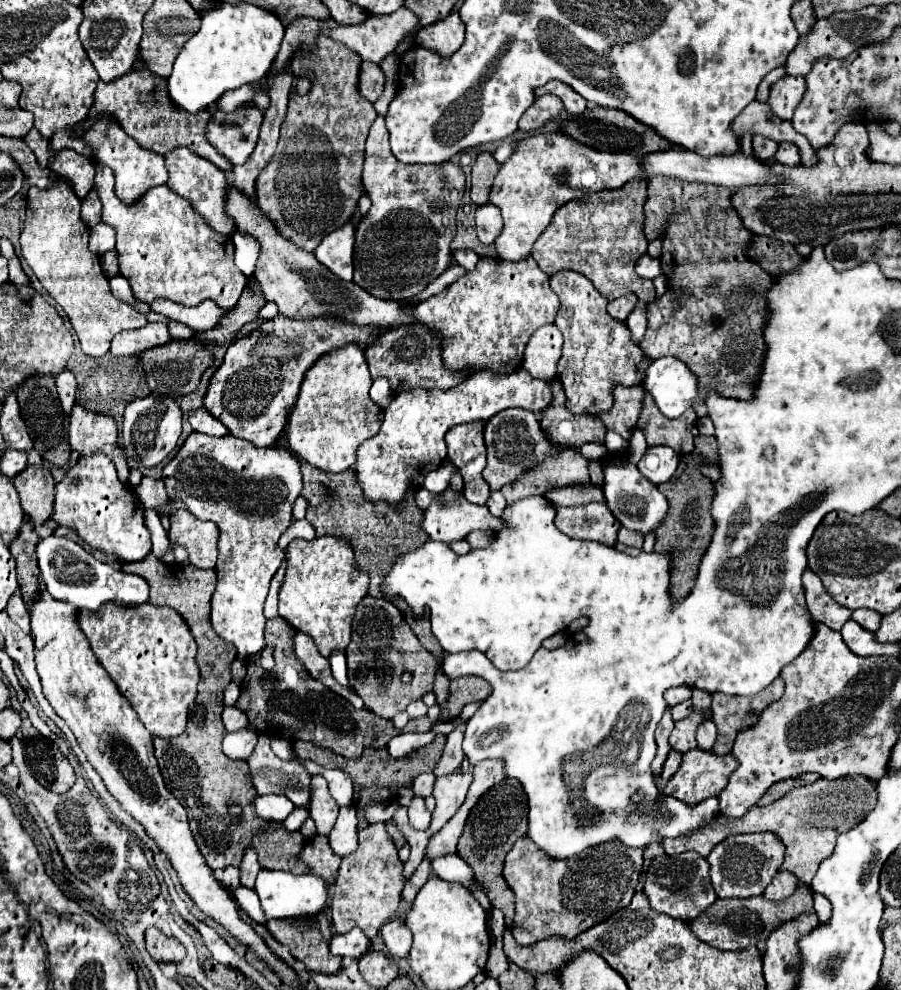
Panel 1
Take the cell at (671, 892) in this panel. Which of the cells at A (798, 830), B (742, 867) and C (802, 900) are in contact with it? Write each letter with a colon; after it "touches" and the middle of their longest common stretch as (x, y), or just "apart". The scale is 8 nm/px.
A: touches (687, 851)
B: touches (710, 878)
C: touches (704, 910)

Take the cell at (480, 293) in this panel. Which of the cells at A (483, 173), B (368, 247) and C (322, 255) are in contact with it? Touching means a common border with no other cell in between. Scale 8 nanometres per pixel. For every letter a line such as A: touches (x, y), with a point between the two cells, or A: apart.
A: apart
B: touches (376, 296)
C: touches (329, 269)

